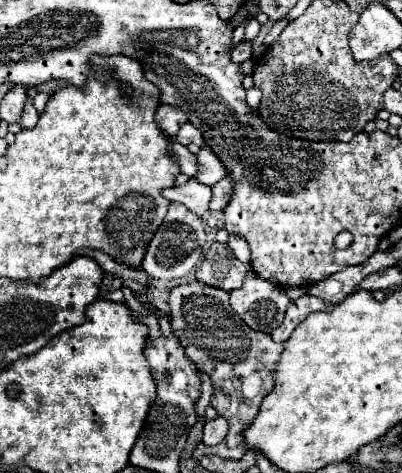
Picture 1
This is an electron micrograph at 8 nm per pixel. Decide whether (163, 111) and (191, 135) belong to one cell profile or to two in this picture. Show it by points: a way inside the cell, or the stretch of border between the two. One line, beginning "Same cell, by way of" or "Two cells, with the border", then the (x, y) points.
Two cells, with the border (172, 140), (178, 135), (180, 128), (183, 127), (185, 123), (189, 123)

